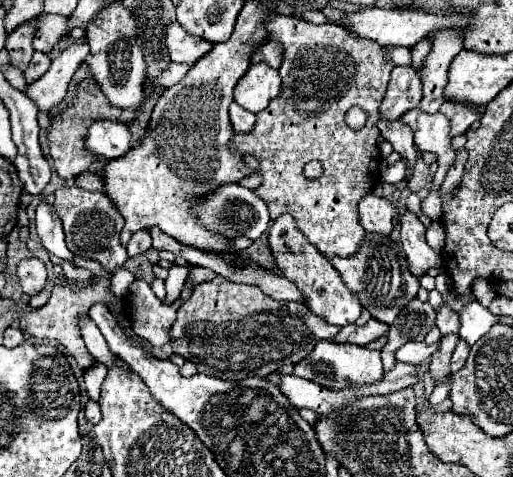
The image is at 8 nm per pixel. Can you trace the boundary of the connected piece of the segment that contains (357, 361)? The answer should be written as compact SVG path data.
M319 342L315 350L301 360L295 366L295 372L299 378L311 380L321 384L323 388L329 390L345 390L351 386L367 386L383 380L385 370L381 364L381 352L379 350L369 350L365 346L355 346L355 344L335 344L335 342Z

